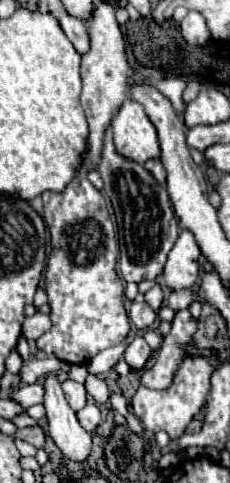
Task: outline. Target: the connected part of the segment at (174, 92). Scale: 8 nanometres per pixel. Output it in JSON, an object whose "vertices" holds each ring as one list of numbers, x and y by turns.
{"vertices":[[181,77,163,78,162,81,156,83,156,89,158,89,164,97,168,97,168,101,172,103,172,107,174,107,178,113,182,113,182,111,186,109,186,103,184,103,184,99,182,99,182,93,184,93,184,89,186,89,186,81,182,81]]}

